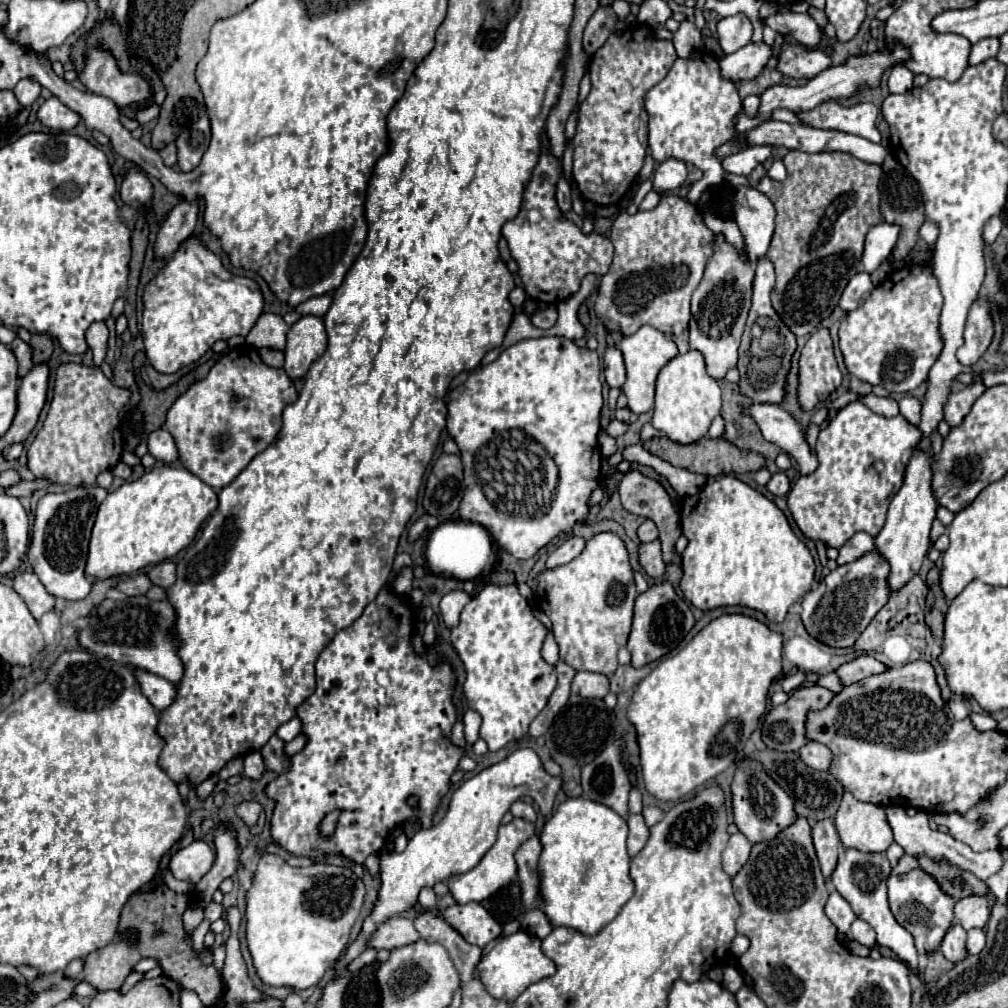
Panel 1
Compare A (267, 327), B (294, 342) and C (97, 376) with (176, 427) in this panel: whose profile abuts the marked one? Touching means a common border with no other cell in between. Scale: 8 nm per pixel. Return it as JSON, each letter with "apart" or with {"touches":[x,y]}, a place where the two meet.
{"A":{"touches":[252,346]},"B":{"touches":[287,374]},"C":"apart"}

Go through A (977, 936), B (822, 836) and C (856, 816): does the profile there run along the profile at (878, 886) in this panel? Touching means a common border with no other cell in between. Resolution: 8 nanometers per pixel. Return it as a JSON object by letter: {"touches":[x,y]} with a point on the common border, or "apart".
{"A":"apart","B":{"touches":[835,865]},"C":{"touches":[862,850]}}

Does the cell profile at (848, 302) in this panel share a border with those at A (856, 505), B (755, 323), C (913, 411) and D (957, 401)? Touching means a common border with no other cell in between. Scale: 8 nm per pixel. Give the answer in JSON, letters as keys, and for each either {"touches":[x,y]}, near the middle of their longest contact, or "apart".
{"A":"apart","B":"apart","C":"apart","D":"apart"}

